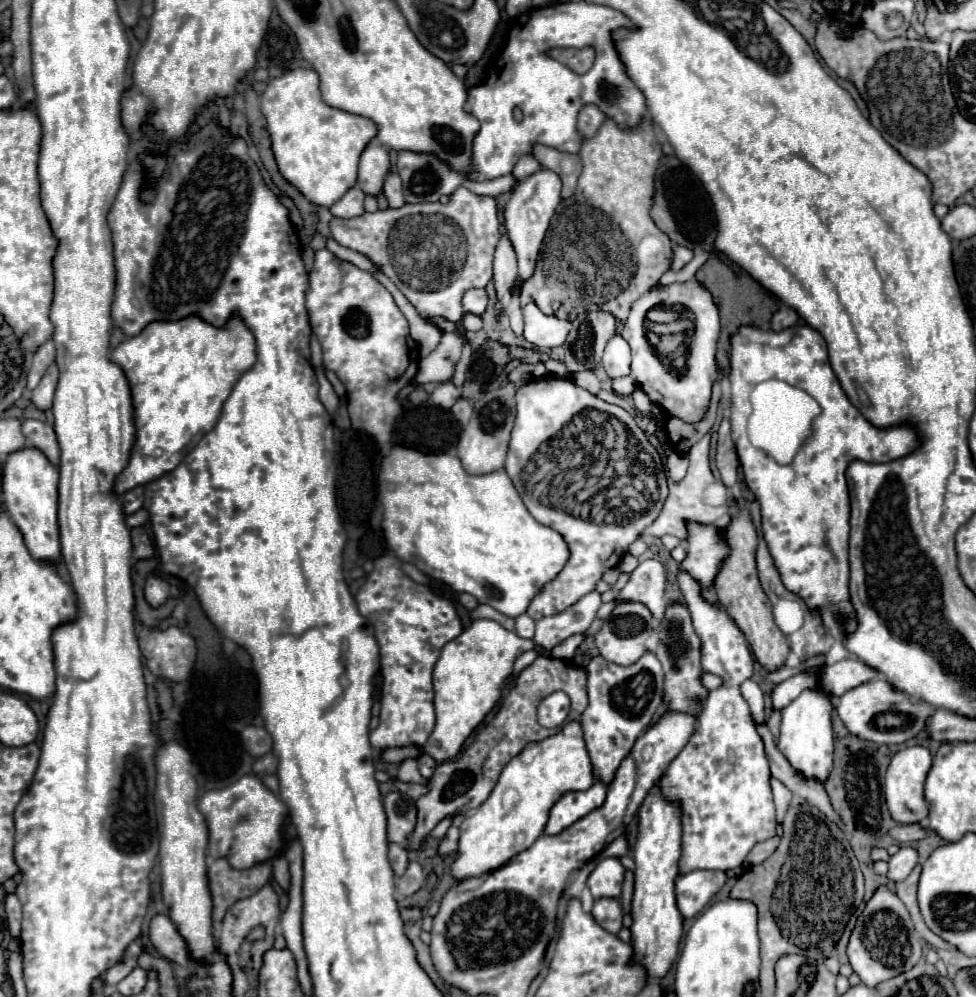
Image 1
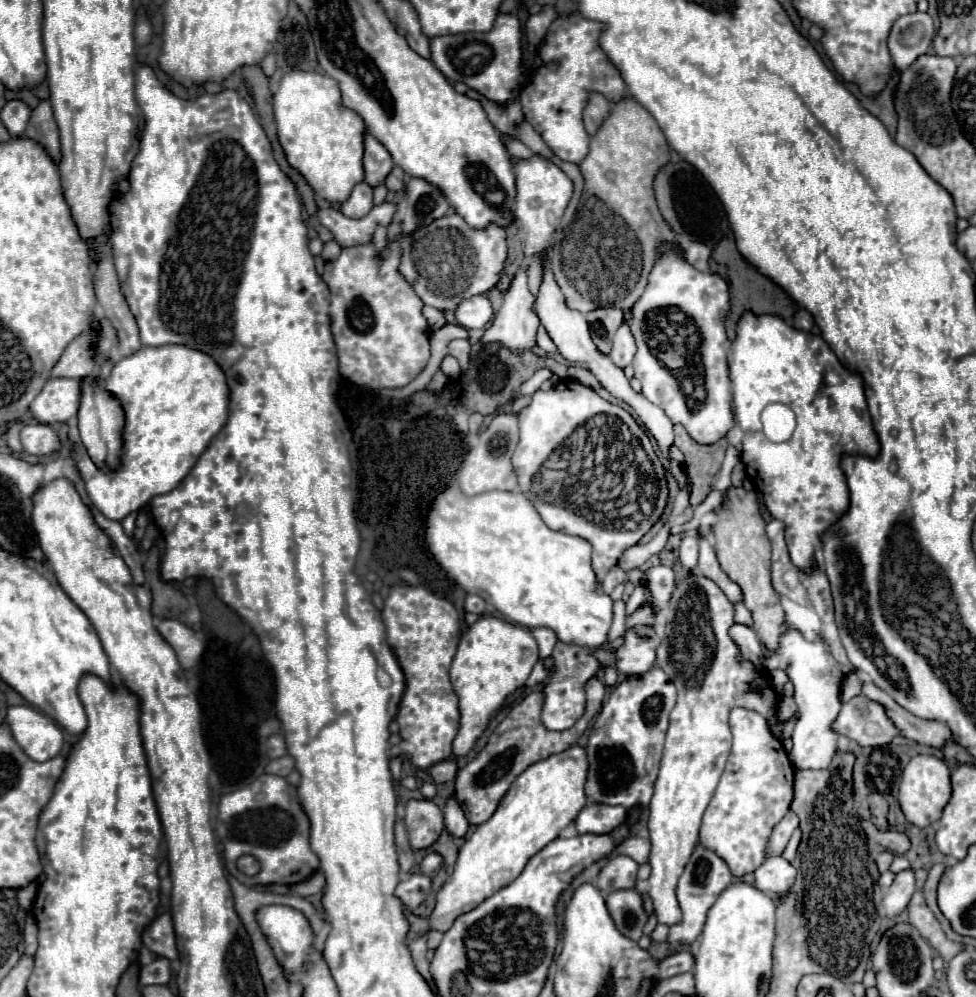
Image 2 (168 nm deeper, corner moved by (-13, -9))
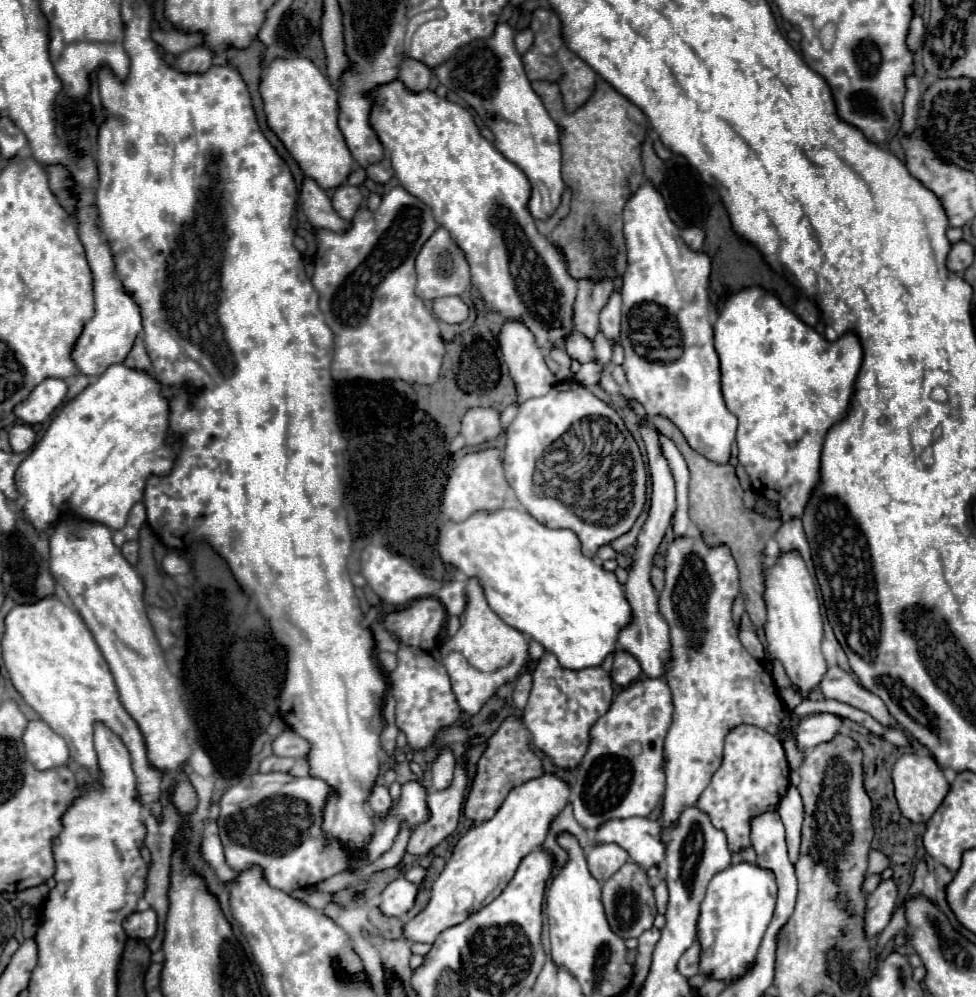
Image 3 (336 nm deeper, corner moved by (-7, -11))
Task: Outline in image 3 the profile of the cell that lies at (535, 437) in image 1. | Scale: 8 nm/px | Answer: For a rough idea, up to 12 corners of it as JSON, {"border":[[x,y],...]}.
{"border":[[575,380],[519,406],[505,478],[587,558],[627,534],[647,476]]}

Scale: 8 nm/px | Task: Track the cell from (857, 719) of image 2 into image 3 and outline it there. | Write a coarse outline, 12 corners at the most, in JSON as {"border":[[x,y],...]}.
{"border":[[831,712],[803,718],[781,738],[809,750],[839,734],[843,718]]}

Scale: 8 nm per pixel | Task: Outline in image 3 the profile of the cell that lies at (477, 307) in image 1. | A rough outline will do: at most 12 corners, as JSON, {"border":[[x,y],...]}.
{"border":[[459,296],[433,300],[437,318],[463,324],[469,306]]}

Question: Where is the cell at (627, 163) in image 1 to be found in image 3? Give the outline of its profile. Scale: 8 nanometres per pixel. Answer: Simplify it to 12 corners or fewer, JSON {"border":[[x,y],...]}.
{"border":[[605,80],[561,128],[571,212],[551,232],[573,280],[627,270],[621,214],[645,182],[647,120]]}

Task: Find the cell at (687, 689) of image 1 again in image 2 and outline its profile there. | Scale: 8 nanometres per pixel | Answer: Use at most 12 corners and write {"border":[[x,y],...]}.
{"border":[[685,574],[657,666],[679,696],[649,804],[647,894],[677,880],[731,750],[729,712],[769,720],[767,672],[737,658],[735,608]]}

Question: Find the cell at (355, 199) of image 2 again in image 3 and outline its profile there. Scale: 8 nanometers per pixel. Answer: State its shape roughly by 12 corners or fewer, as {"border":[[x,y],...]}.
{"border":[[339,186],[333,208],[345,220],[355,216],[363,194],[357,186]]}

